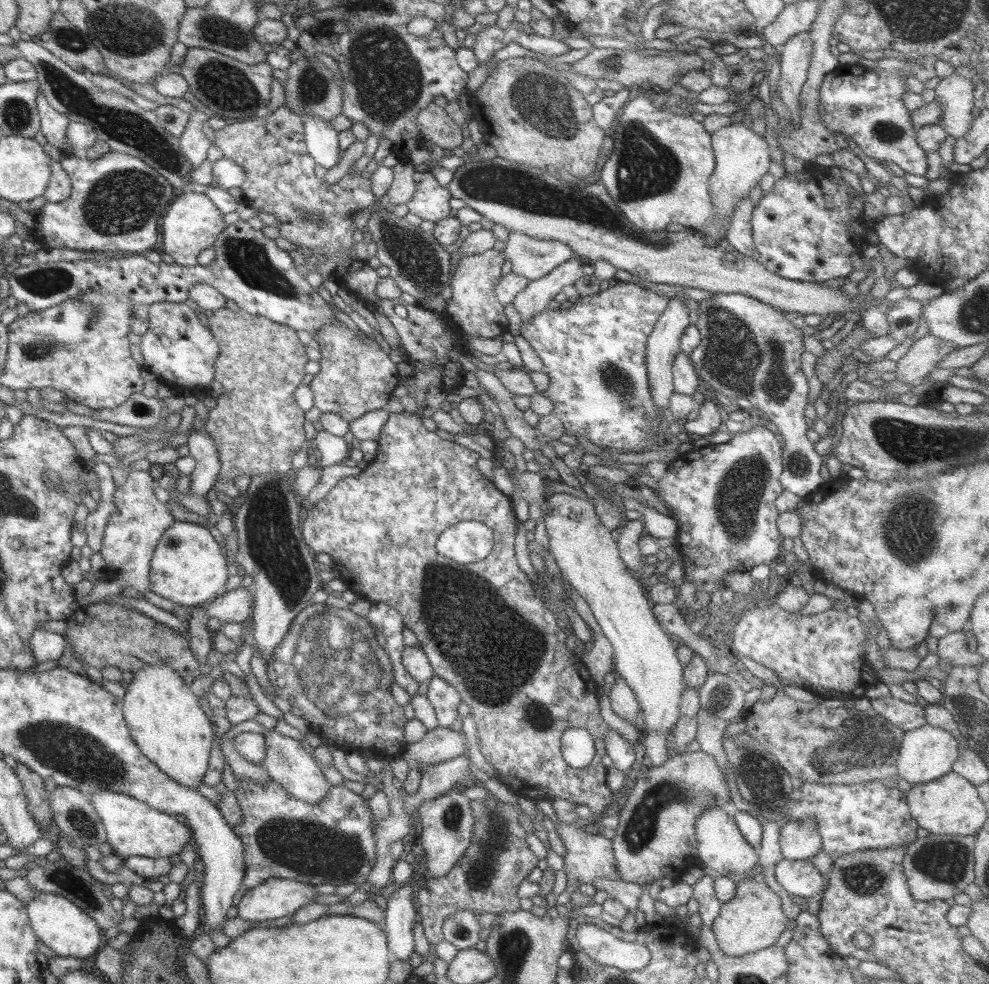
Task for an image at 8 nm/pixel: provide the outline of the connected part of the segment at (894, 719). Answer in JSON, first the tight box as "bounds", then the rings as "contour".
{"bounds":[869,697,926,732],"contour":[[[889,697],[869,700],[869,704],[873,712],[903,732],[919,728],[926,723],[922,703],[913,705]]]}

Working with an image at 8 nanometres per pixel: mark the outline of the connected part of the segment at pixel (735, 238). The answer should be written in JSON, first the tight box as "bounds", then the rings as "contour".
{"bounds":[725,197,755,256],"contour":[[[748,197],[739,199],[733,207],[731,219],[729,219],[729,227],[726,230],[725,240],[729,246],[743,256],[754,256],[755,252],[752,245],[751,213],[753,213],[753,202]]]}

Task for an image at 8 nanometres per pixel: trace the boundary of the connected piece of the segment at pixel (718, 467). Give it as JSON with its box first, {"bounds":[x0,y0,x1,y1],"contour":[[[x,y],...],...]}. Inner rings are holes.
{"bounds":[630,425,783,594],"contour":[[[761,425],[753,426],[749,431],[740,431],[735,433],[730,437],[727,442],[721,443],[718,446],[706,446],[693,448],[688,447],[682,449],[681,452],[677,455],[676,458],[673,458],[668,462],[667,470],[663,474],[662,479],[654,479],[649,475],[645,474],[644,470],[641,469],[636,475],[632,476],[630,484],[634,488],[639,486],[646,486],[649,490],[657,496],[659,500],[663,500],[663,504],[669,509],[671,515],[677,523],[677,532],[675,534],[674,547],[678,550],[680,557],[682,558],[682,569],[684,572],[684,580],[688,580],[697,592],[707,592],[710,594],[714,590],[721,591],[726,585],[724,578],[731,574],[732,572],[748,572],[753,566],[758,564],[766,564],[770,567],[781,559],[783,551],[781,549],[781,536],[776,527],[776,520],[778,514],[778,508],[775,508],[773,501],[775,498],[782,493],[781,485],[779,484],[779,475],[782,471],[782,443],[779,441],[777,434],[773,434],[769,430],[765,429]]]}

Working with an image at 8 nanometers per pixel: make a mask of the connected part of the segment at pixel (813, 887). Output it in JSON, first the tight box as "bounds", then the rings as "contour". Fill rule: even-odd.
{"bounds":[774,859,824,898],"contour":[[[781,859],[774,868],[777,884],[791,896],[809,898],[824,889],[823,876],[807,860]]]}

